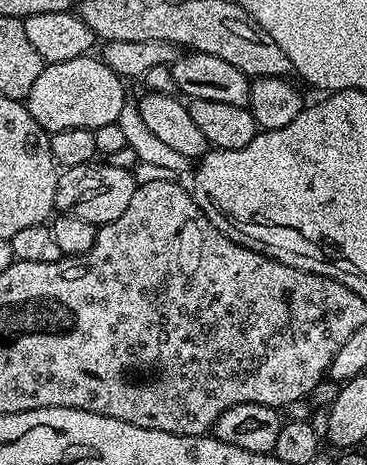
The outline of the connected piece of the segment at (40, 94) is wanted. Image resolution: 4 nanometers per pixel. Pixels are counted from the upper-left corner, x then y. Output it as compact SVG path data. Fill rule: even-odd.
M84 56L44 65L41 76L29 88L27 111L45 131L85 128L95 131L105 124L118 122L123 106L129 101L124 79L114 74L98 57Z

